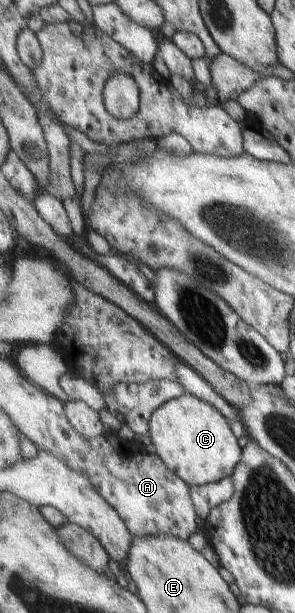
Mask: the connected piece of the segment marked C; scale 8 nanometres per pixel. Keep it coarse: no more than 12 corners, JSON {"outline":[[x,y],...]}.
{"outline":[[189,393],[149,421],[151,448],[191,487],[242,461],[230,422]]}

